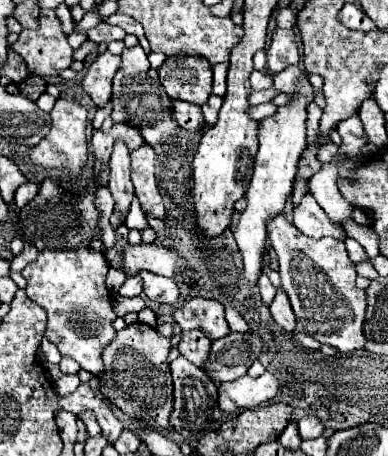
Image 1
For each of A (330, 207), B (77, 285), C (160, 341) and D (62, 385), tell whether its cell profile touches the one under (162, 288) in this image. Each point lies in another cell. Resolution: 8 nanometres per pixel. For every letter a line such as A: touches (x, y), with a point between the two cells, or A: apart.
A: apart
B: apart
C: apart
D: apart

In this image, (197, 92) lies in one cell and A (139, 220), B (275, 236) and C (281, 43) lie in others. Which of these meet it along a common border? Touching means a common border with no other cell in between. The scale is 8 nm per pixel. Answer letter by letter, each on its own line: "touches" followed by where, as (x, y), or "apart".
A: apart
B: apart
C: apart

